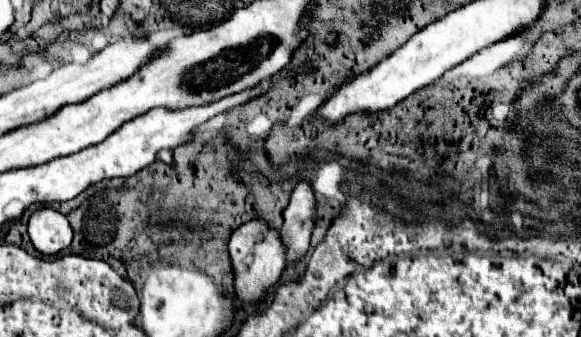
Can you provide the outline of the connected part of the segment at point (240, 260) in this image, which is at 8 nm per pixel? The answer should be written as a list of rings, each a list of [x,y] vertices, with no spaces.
[[[249,221],[235,229],[229,237],[229,255],[233,267],[233,285],[239,301],[249,305],[259,305],[265,301],[269,289],[279,281],[285,269],[285,245],[275,229],[263,221]]]

